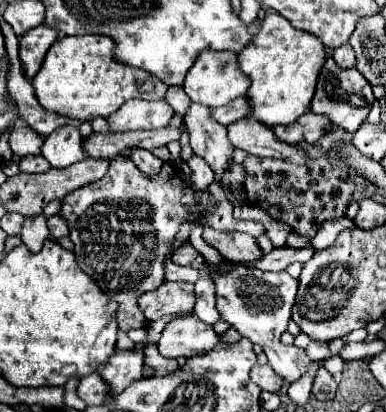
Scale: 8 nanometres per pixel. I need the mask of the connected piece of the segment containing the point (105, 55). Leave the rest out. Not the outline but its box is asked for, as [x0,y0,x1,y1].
[32,36,168,120]

